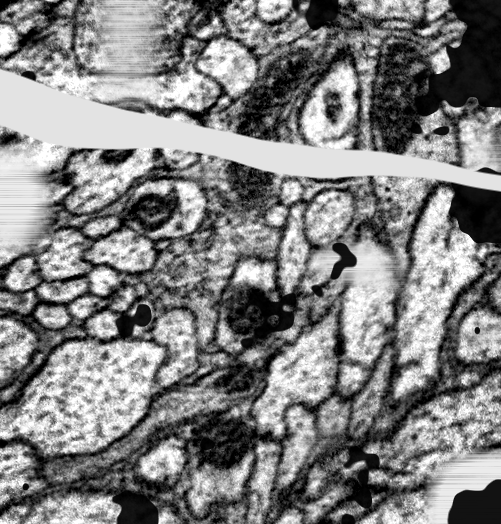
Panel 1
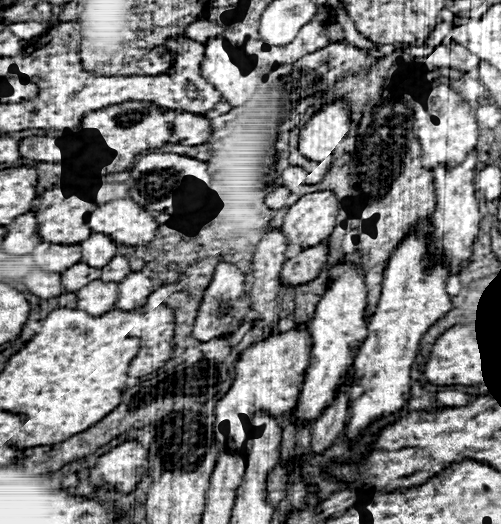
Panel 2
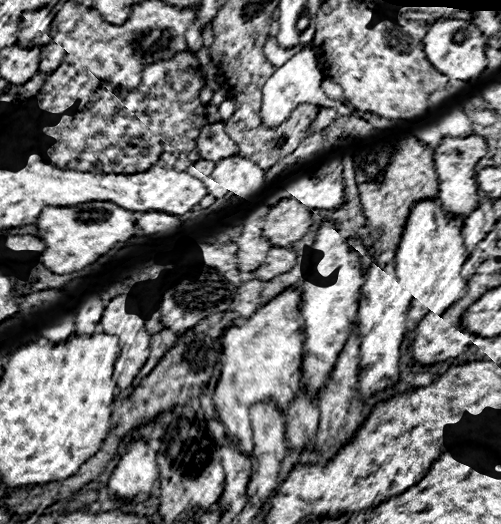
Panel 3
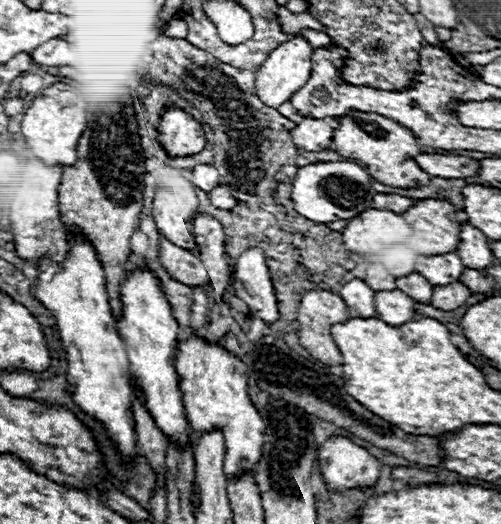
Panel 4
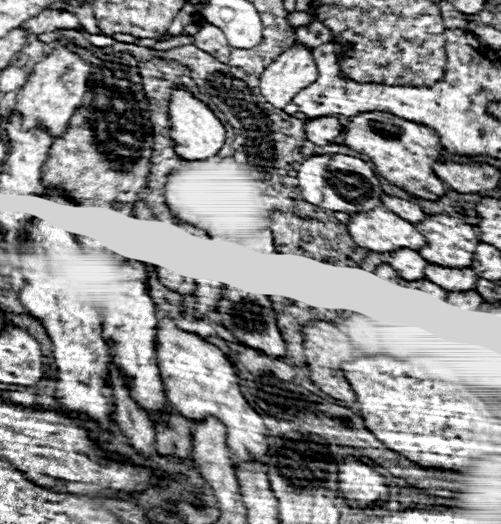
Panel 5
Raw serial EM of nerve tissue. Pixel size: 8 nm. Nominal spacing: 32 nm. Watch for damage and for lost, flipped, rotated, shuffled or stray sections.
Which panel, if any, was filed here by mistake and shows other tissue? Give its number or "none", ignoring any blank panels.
none

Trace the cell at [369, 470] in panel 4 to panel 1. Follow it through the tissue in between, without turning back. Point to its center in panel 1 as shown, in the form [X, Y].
[160, 466]

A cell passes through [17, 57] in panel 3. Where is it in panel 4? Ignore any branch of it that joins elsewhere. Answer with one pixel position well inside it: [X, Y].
[438, 7]

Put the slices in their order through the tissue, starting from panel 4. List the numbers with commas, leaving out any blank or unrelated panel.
4, 2, 5, 1, 3

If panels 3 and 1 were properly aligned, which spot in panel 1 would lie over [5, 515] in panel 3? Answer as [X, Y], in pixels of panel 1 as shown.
[33, 486]

